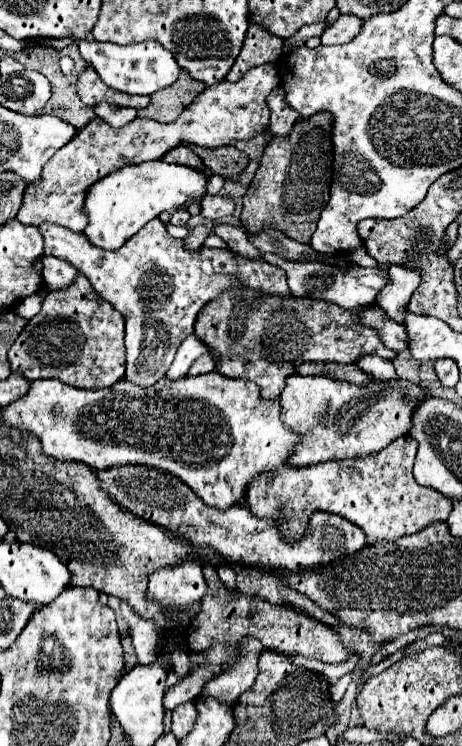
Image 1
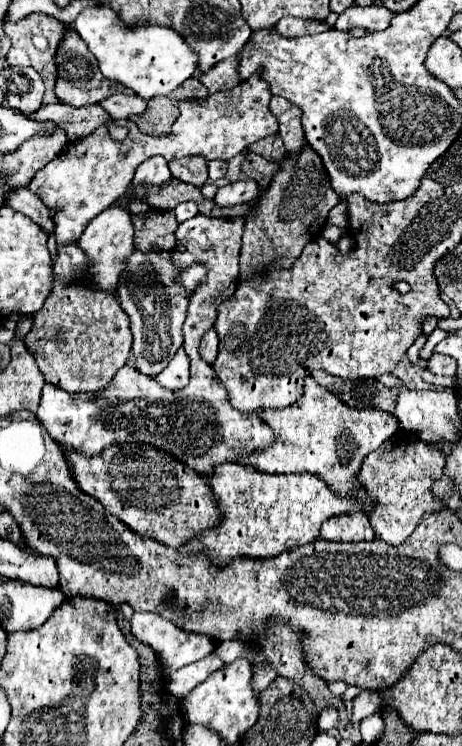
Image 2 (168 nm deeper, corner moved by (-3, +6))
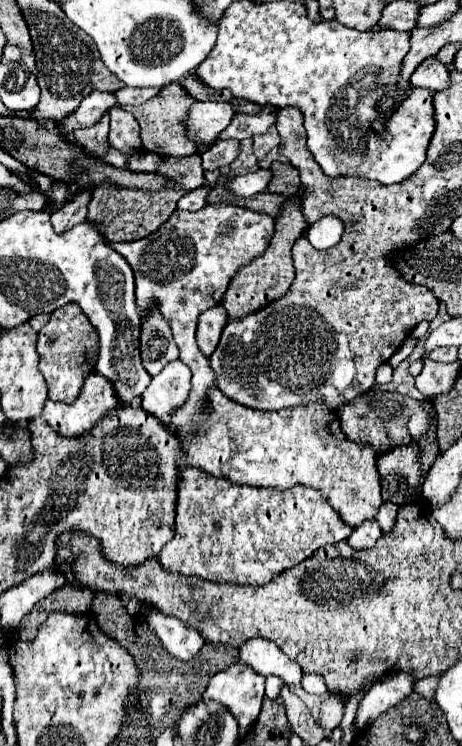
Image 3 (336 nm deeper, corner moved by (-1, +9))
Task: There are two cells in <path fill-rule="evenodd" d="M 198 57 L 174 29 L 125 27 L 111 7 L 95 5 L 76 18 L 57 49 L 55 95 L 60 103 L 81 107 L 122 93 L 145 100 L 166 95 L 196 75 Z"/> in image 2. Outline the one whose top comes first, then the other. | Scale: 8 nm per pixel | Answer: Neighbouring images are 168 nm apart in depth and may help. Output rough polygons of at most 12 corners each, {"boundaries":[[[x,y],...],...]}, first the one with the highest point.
{"boundaries":[[[111,7],[71,28],[105,78],[147,101],[197,73],[174,29],[125,27]],[[72,28],[57,49],[55,95],[81,107],[135,92],[105,78]]]}

